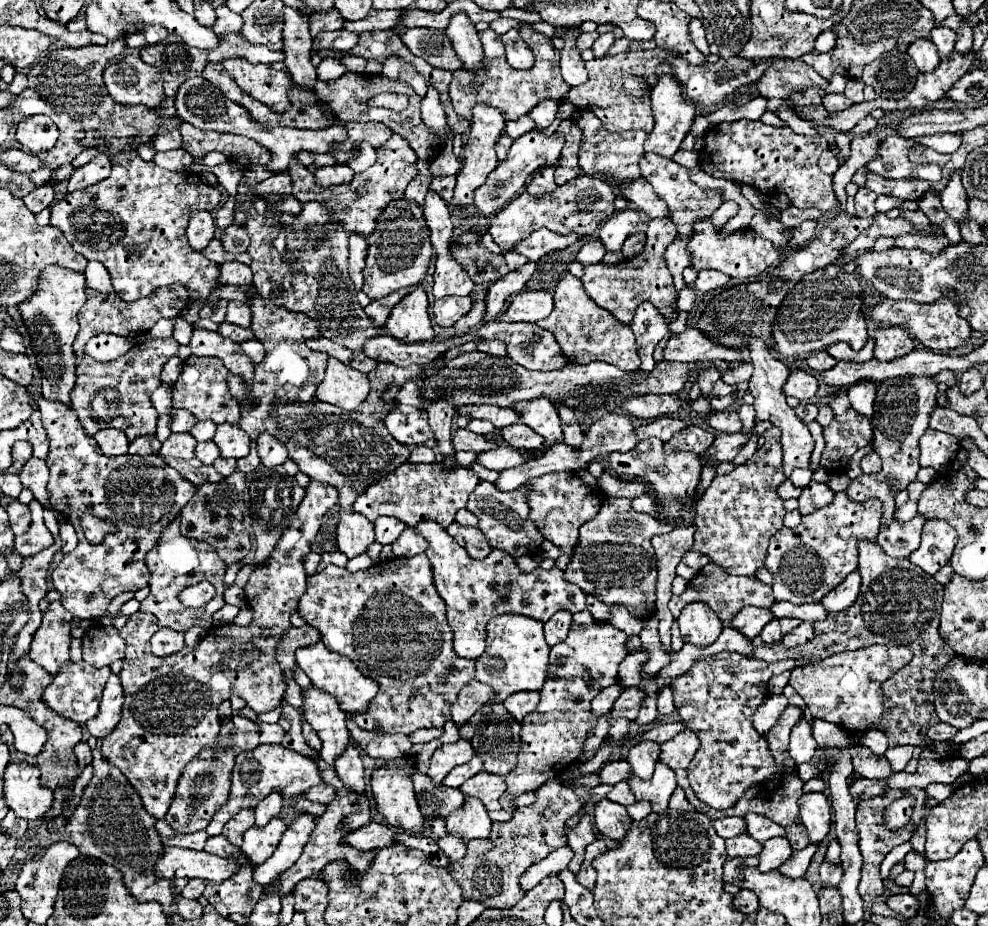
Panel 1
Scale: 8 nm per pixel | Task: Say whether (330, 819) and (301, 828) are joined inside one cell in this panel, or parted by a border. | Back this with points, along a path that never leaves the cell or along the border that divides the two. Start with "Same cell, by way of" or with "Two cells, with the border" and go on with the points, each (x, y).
Two cells, with the border (276, 880), (301, 857), (305, 844), (309, 841), (309, 836), (314, 828), (314, 816)

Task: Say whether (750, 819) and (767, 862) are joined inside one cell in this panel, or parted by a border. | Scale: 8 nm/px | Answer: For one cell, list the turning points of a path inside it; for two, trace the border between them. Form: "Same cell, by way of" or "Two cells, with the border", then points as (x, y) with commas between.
Two cells, with the border (763, 843), (765, 843), (767, 840), (770, 840), (771, 838), (787, 837)

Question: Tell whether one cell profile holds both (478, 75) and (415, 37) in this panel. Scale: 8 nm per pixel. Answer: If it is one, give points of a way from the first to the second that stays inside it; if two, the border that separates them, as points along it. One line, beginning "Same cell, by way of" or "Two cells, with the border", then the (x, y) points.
Two cells, with the border (445, 31), (462, 62), (462, 69)

